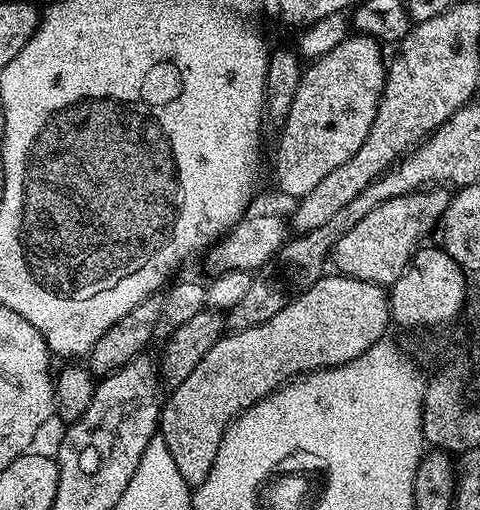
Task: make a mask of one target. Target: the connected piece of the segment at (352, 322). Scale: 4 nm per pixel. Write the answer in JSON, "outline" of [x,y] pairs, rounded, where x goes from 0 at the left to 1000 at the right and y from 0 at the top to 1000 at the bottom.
{"outline":[[[673,539],[646,565],[619,575],[548,637],[465,655],[450,678],[417,702],[408,725],[383,749],[360,755],[363,771],[348,784],[344,778],[333,800],[333,853],[383,945],[408,953],[433,937],[471,837],[506,800],[521,800],[635,731],[750,702],[758,686],[806,657],[804,641],[817,635],[806,567],[792,557],[690,539]]]}

